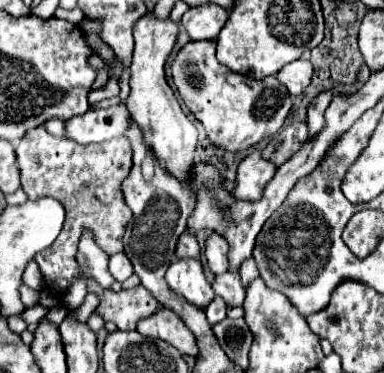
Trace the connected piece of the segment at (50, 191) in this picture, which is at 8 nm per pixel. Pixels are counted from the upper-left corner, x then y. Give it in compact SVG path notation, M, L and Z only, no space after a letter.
M44 127L28 129L26 135L18 141L16 145L16 157L22 173L22 189L26 191L28 197L54 197L62 203L66 211L66 221L64 229L58 235L58 239L46 249L40 251L34 261L40 267L40 273L44 277L44 287L50 291L50 295L58 295L60 305L62 305L62 295L78 281L82 279L82 271L76 261L76 251L78 251L78 239L82 239L82 231L90 231L94 235L94 241L106 251L108 255L122 251L122 231L126 231L126 219L130 219L130 211L126 211L126 203L122 203L122 179L130 173L130 163L132 163L132 147L126 137L118 137L112 141L104 143L74 143L72 139L62 139L50 135Z

